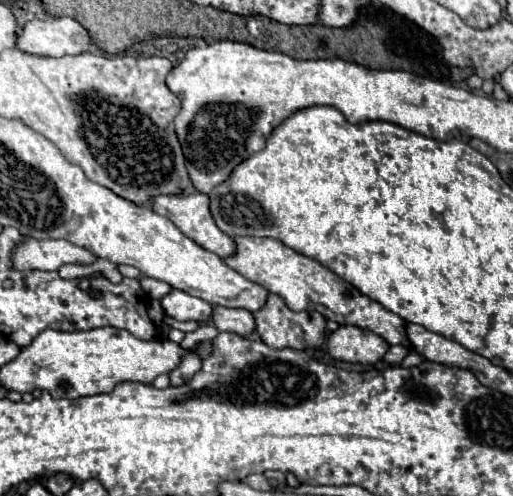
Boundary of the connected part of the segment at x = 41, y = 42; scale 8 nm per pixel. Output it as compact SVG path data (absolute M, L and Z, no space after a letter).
M47 17L47 21L29 21L23 29L17 31L17 47L31 55L47 55L47 57L65 57L65 55L79 55L89 51L91 37L89 31L71 17Z

